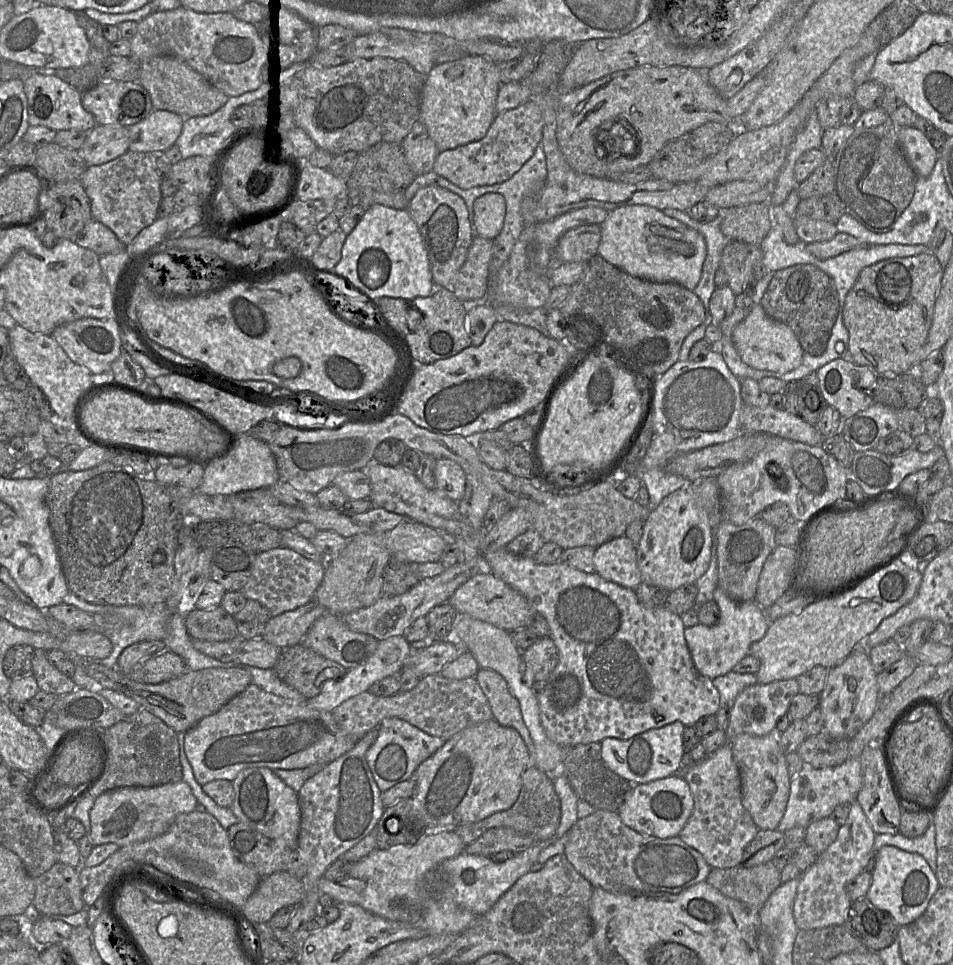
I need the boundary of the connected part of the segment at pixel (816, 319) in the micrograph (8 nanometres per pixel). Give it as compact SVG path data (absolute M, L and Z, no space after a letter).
M887 244L854 248L813 264L797 264L773 273L760 304L773 319L788 325L805 353L820 356L827 348L837 316L843 315L846 295L865 267L891 258L906 258L930 253L927 245Z

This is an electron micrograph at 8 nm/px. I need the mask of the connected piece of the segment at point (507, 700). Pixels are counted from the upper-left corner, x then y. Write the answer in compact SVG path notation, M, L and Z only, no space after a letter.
M480 668L474 678L489 701L494 719L502 726L514 728L521 735L532 763L534 743L525 726L519 701L512 694L507 681L499 673L486 668Z

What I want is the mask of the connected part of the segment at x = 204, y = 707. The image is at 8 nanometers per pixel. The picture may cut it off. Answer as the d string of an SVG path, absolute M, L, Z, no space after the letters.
M75 653L66 654L74 663L81 665L86 673L102 685L103 688L109 688L135 700L140 708L146 709L163 722L165 722L174 731L185 733L194 727L203 718L216 713L233 697L245 690L245 688L252 682L252 676L245 667L250 666L234 666L230 668L206 668L202 670L188 670L181 676L171 679L159 684L142 683L130 679L128 676L121 673L117 667L109 667L100 663L99 659L83 658Z

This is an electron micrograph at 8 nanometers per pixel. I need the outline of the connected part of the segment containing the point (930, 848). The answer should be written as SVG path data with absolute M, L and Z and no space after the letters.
M930 816L930 823L925 833L916 838L908 838L900 832L897 834L876 834L874 839L874 851L878 852L881 847L890 845L907 852L920 854L925 858L935 873L937 869L937 849L935 843L935 825Z

